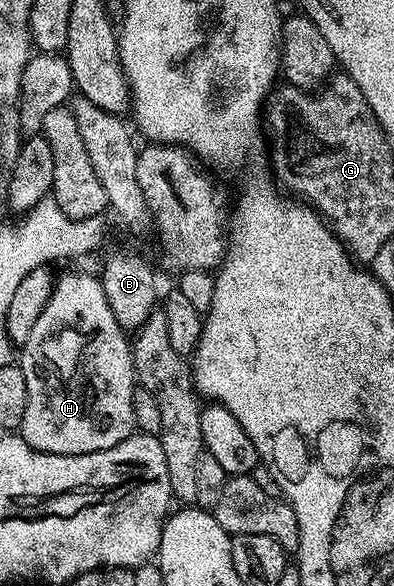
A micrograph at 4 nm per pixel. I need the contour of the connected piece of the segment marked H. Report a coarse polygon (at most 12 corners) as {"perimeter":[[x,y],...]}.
{"perimeter":[[95,275],[55,281],[18,357],[34,450],[133,435],[132,346]]}

